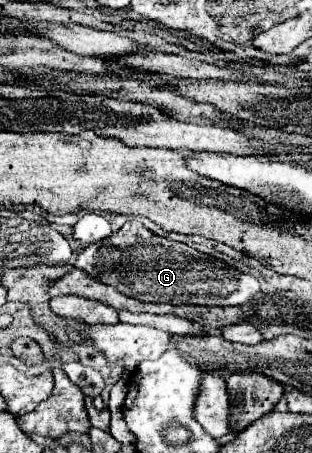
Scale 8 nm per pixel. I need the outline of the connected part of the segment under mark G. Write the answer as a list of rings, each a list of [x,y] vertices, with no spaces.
[[[87,212],[75,224],[73,238],[87,246],[77,256],[75,268],[141,302],[165,302],[173,306],[239,306],[249,302],[259,292],[259,280],[255,276],[243,274],[187,244],[155,236],[135,220],[111,234],[111,226],[101,214]]]

